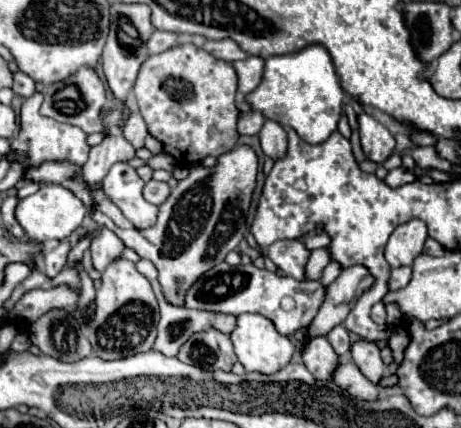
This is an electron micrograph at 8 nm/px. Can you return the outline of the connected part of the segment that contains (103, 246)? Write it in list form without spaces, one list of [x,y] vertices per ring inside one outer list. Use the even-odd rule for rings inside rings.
[[[101,229],[101,233],[91,241],[91,259],[97,271],[103,271],[121,251],[123,251],[123,241],[109,229]]]

